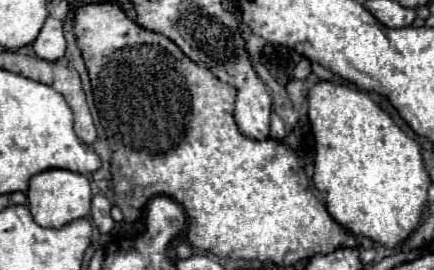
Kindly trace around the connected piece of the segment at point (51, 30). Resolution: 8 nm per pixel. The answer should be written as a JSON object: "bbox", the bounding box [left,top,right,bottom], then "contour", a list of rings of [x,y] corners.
{"bbox":[33,17,67,61],"contour":[[[49,17],[39,33],[39,37],[33,43],[33,49],[37,53],[37,57],[45,59],[45,61],[59,61],[65,55],[67,49],[67,39],[63,33],[63,21]]]}

